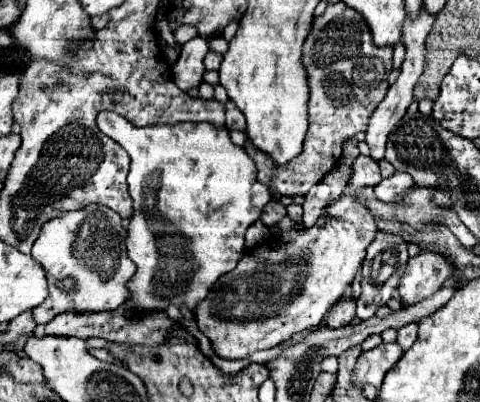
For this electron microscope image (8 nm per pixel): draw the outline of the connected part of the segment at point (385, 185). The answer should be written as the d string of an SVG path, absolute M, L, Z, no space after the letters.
M396 171L392 177L388 179L382 179L376 187L374 187L374 193L380 201L398 201L402 199L402 195L406 195L406 191L410 191L410 187L414 187L414 179L410 179L410 175L402 173L402 171Z

